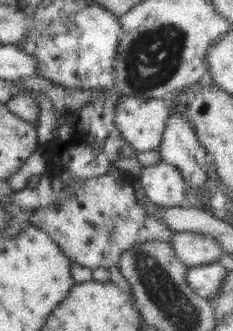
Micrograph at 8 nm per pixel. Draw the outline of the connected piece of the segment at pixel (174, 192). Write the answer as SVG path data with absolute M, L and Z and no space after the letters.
M160 161L143 168L140 179L146 198L156 205L173 207L186 204L188 188L182 173L171 164Z

